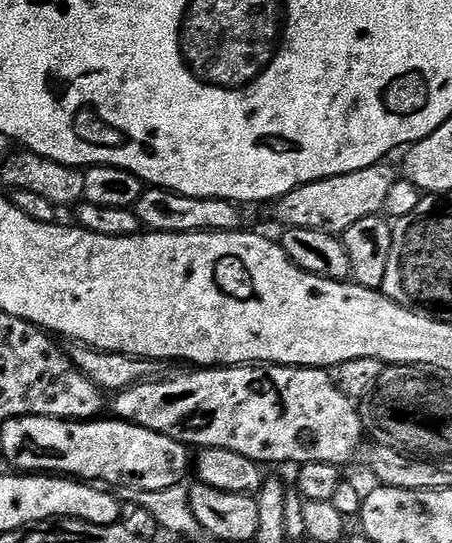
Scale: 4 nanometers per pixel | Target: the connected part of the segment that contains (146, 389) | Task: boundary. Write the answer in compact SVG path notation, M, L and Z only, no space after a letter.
M249 364L247 366L218 366L215 368L188 368L185 374L176 374L173 378L161 377L159 380L145 380L137 382L128 390L119 391L115 395L116 403L111 403L110 410L113 410L115 417L121 422L129 422L135 426L141 426L147 430L158 432L162 436L170 436L174 440L184 443L189 448L226 448L230 452L238 452L250 460L261 464L267 462L321 462L322 464L334 464L341 468L347 467L353 461L352 458L361 449L360 441L366 437L361 411L357 403L351 402L338 388L334 388L332 375L327 369L313 368L311 366L278 366L275 364Z

